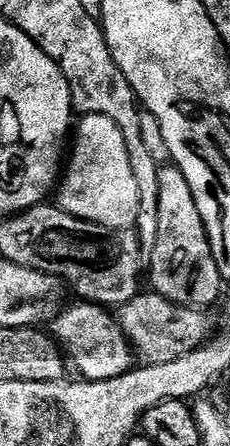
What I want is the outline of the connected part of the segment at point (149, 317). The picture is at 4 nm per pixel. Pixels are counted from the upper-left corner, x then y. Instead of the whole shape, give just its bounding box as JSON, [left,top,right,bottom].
[118,292,214,363]

